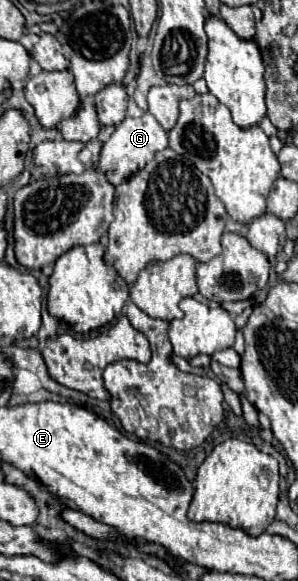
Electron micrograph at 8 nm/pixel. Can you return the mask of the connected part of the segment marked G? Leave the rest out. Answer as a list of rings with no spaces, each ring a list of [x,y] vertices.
[[[143,113],[141,117],[125,117],[123,123],[115,127],[109,141],[103,143],[95,169],[101,169],[101,173],[109,177],[109,183],[119,185],[123,179],[141,171],[153,159],[153,155],[165,147],[167,147],[167,133],[151,113]]]

